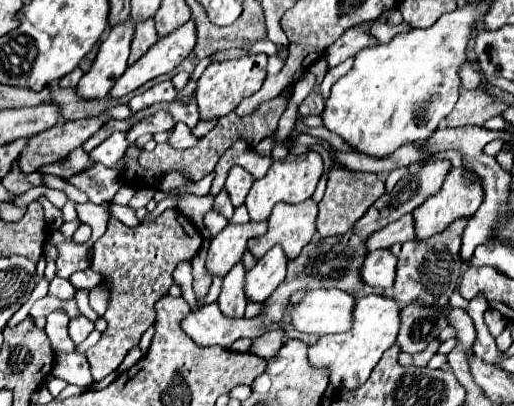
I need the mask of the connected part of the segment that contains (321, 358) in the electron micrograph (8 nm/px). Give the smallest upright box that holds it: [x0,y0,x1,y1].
[309,294,401,390]

